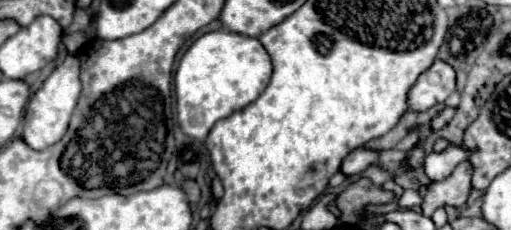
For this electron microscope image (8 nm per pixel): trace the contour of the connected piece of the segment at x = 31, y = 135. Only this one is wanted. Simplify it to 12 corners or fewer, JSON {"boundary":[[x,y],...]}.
{"boundary":[[68,54],[26,106],[32,150],[58,142],[80,98],[80,62]]}

